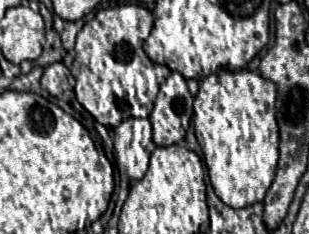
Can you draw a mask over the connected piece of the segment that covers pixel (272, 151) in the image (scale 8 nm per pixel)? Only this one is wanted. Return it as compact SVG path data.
M218 71L208 75L200 83L200 91L194 99L194 131L196 139L202 147L204 161L208 167L210 183L216 195L230 207L242 209L254 203L264 201L270 183L274 181L274 171L278 165L278 145L280 145L280 131L276 123L276 87L268 79L262 79L258 73L252 71Z

